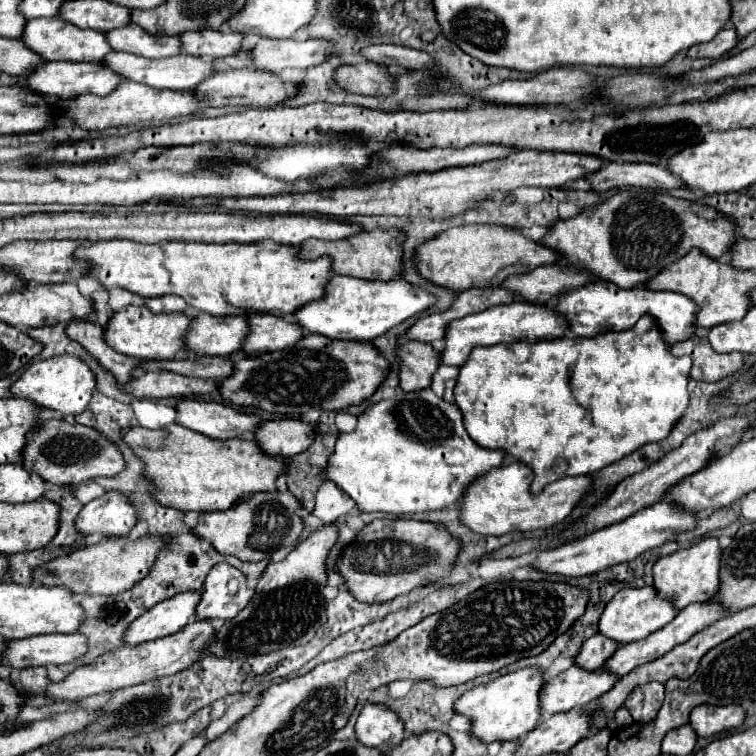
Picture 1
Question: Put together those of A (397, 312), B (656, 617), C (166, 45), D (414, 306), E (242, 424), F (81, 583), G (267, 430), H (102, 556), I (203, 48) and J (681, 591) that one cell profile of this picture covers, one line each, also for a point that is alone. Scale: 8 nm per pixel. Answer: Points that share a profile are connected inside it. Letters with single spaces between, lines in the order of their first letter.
A D
B
C
E
F H
G
I
J

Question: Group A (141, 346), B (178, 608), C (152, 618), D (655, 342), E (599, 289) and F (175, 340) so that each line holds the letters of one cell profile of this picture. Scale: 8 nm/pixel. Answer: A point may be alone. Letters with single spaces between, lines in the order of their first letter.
A F
B C
D
E

